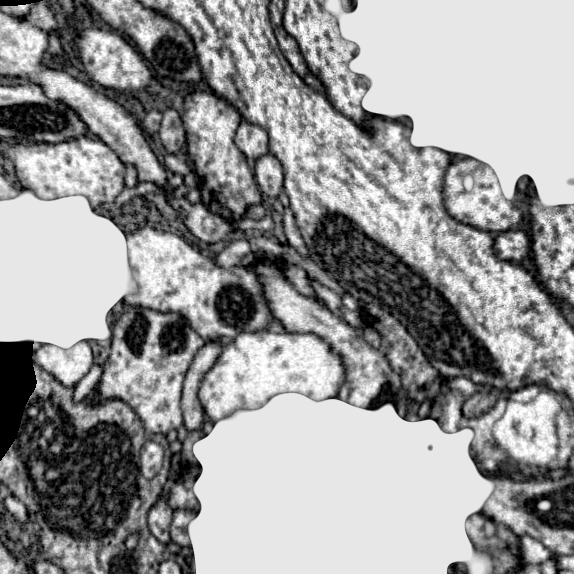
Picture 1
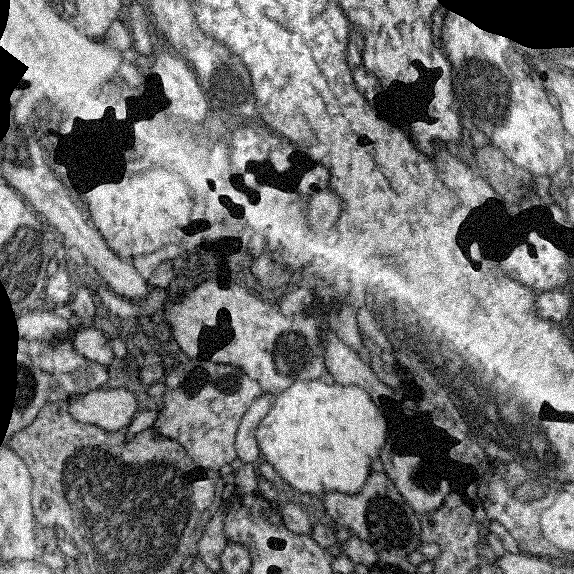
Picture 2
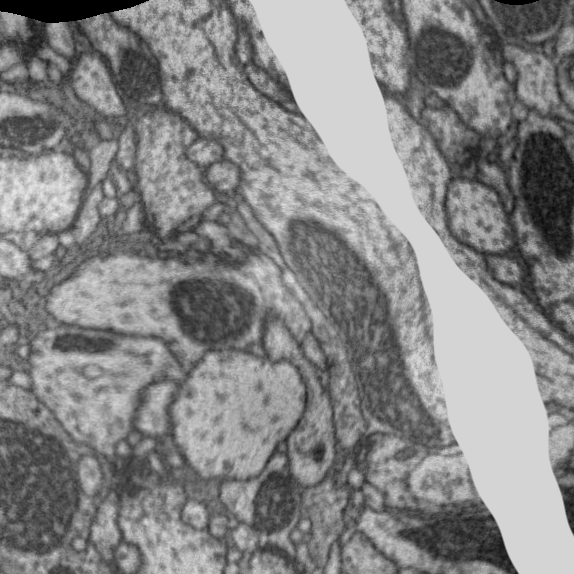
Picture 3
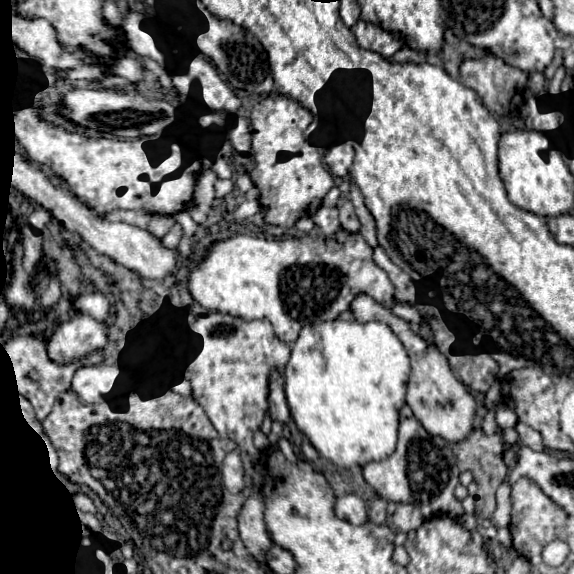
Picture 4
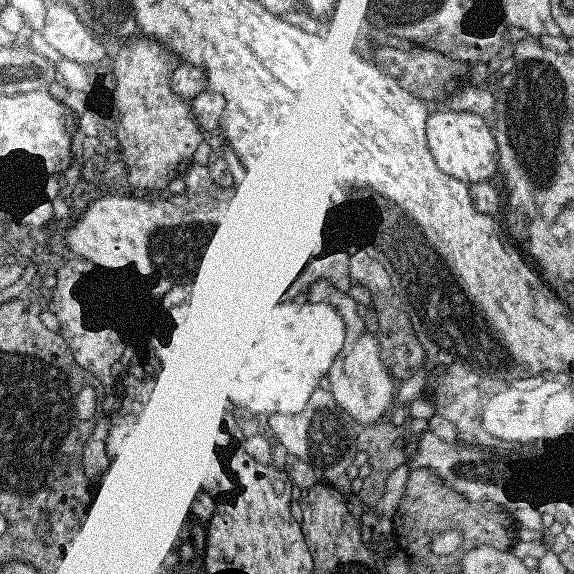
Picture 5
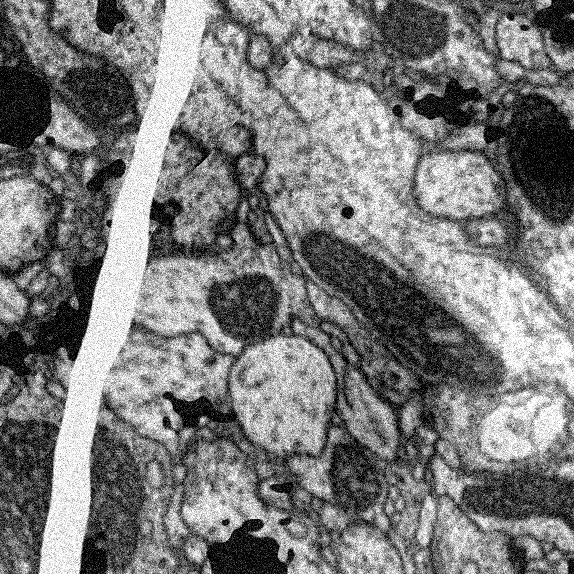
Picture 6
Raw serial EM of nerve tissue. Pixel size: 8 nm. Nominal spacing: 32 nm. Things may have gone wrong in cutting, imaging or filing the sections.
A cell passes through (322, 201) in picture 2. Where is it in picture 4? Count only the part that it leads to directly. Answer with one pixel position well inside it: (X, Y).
(340, 157)

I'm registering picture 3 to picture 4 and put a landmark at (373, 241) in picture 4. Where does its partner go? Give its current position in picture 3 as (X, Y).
(281, 262)

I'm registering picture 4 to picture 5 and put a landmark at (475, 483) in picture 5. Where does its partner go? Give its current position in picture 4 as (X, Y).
(569, 496)

